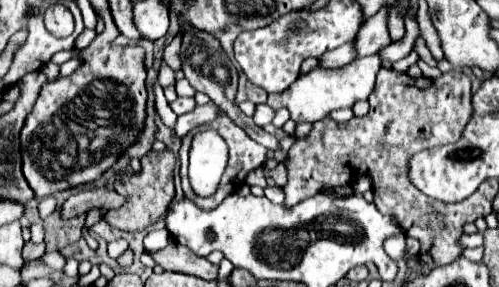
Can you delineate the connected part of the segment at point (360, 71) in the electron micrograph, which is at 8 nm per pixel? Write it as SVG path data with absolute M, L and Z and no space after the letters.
M372 54L368 58L358 58L358 60L350 62L348 66L342 66L336 70L316 66L310 72L300 74L288 90L278 92L278 94L268 94L268 104L274 110L288 108L290 116L296 124L300 124L300 122L312 122L314 124L316 120L326 118L336 108L352 108L354 102L366 100L370 96L370 92L374 90L374 80L376 80L380 66L382 66L380 54Z

